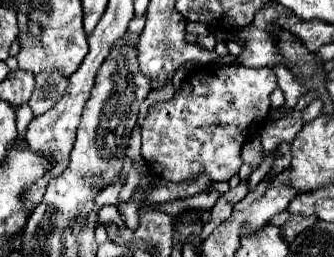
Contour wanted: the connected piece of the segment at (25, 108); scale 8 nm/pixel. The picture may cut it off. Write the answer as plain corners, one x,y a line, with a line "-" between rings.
28,103
22,104
16,109
17,139
25,139
25,125
33,119
33,113

